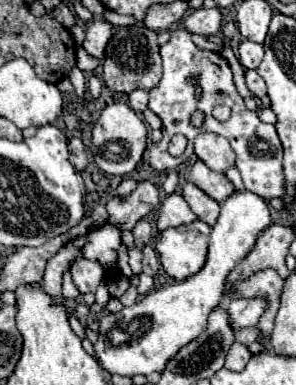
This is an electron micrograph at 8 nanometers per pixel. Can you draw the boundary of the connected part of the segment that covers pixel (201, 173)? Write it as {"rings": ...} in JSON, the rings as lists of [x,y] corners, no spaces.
{"rings":[[[202,161],[194,163],[194,167],[188,173],[188,181],[194,183],[198,189],[202,189],[212,199],[216,199],[218,203],[222,203],[236,191],[224,173],[216,173],[208,169]]]}

